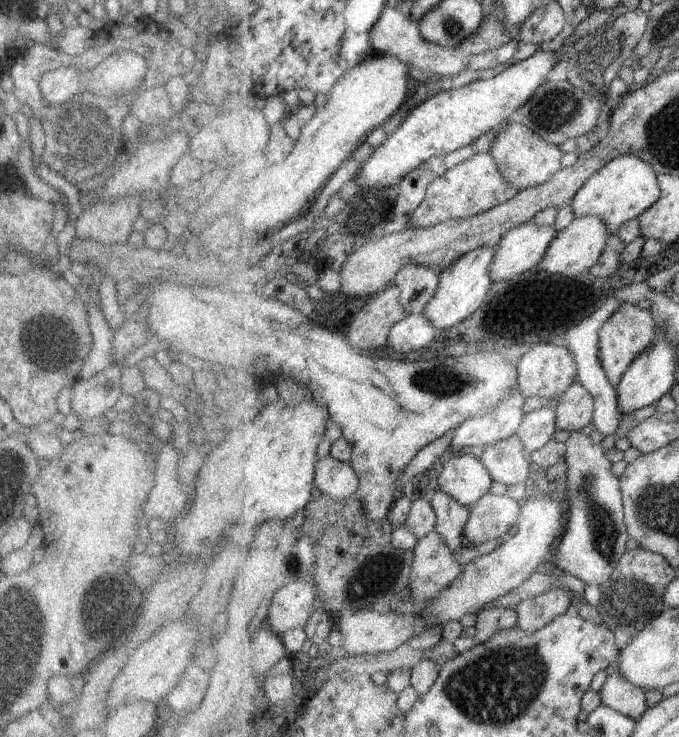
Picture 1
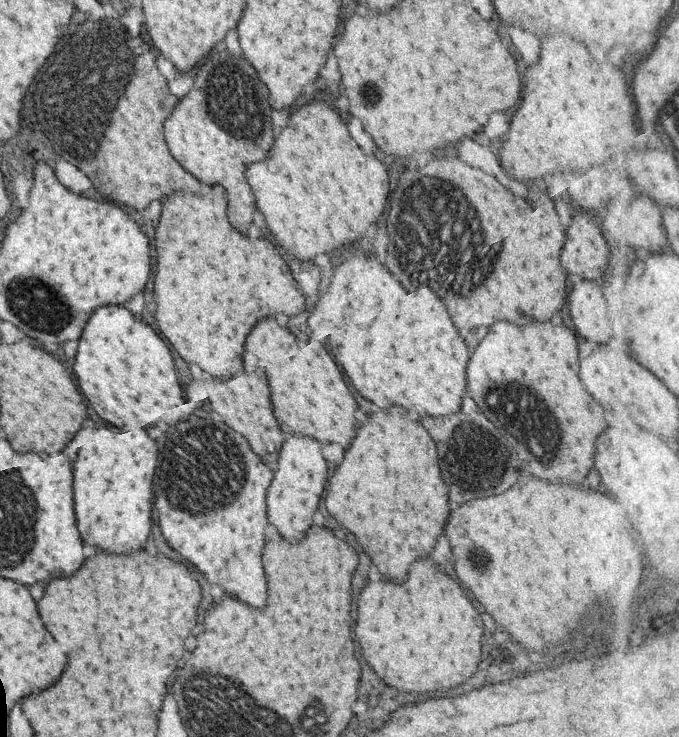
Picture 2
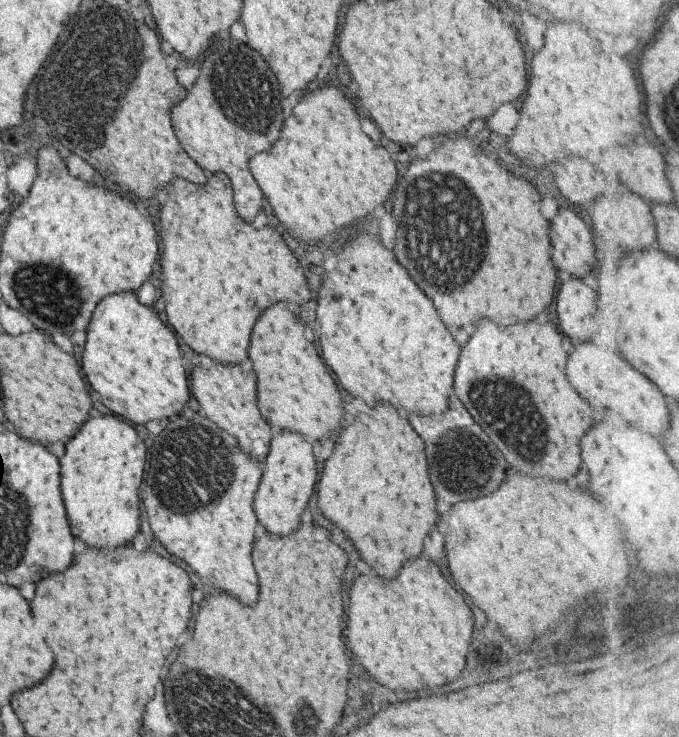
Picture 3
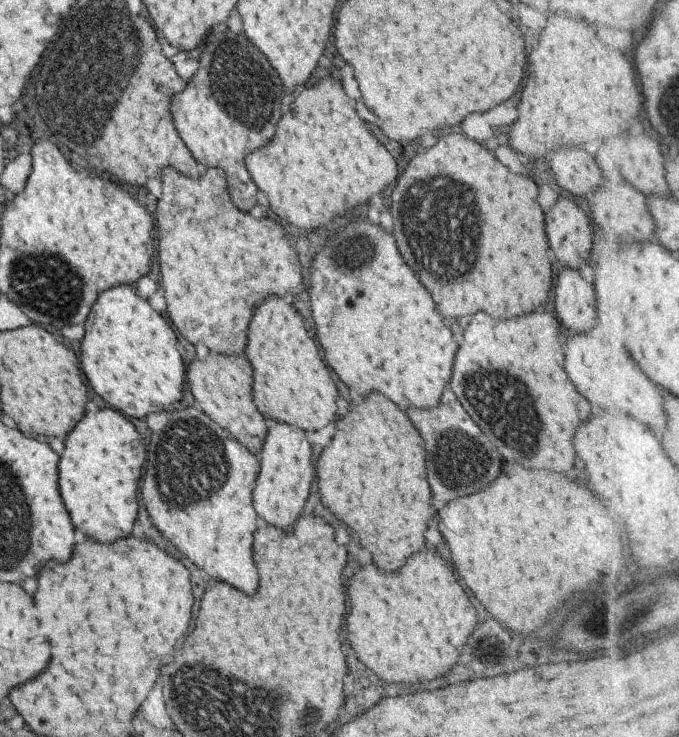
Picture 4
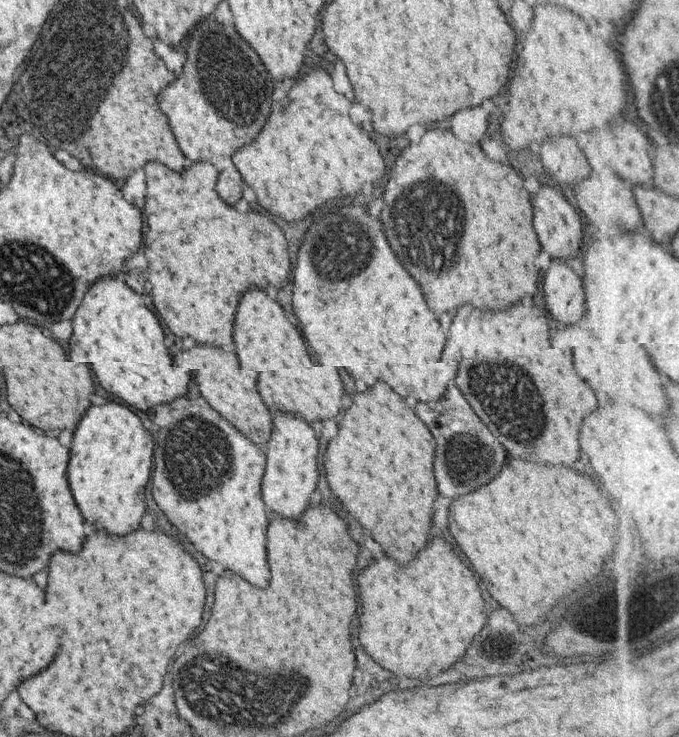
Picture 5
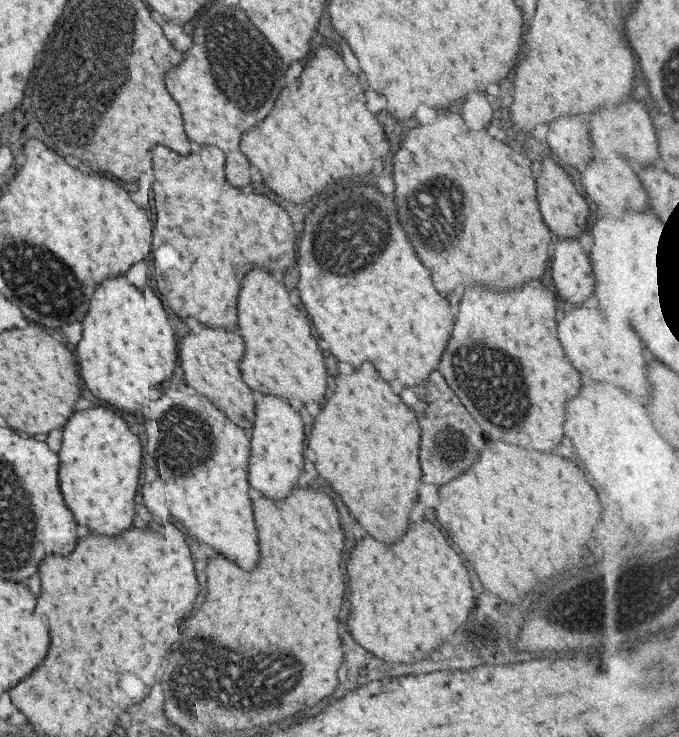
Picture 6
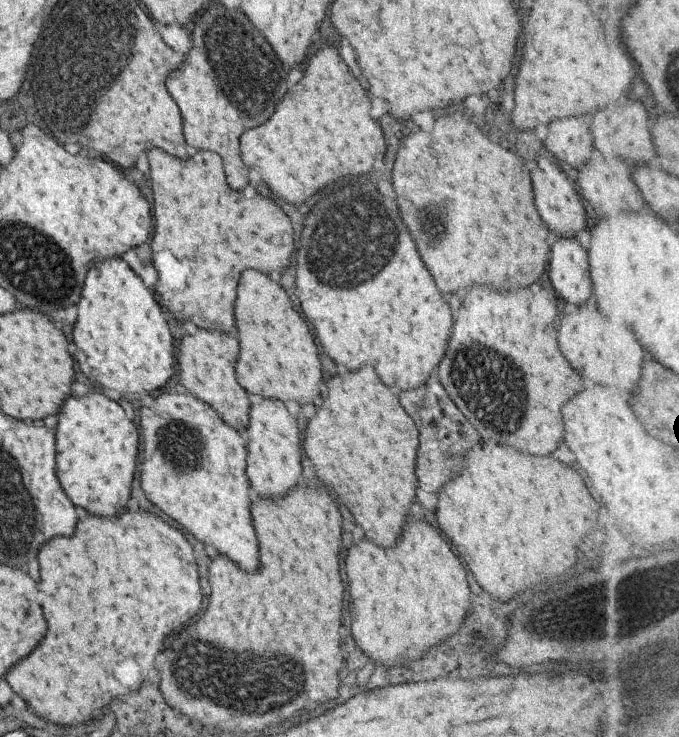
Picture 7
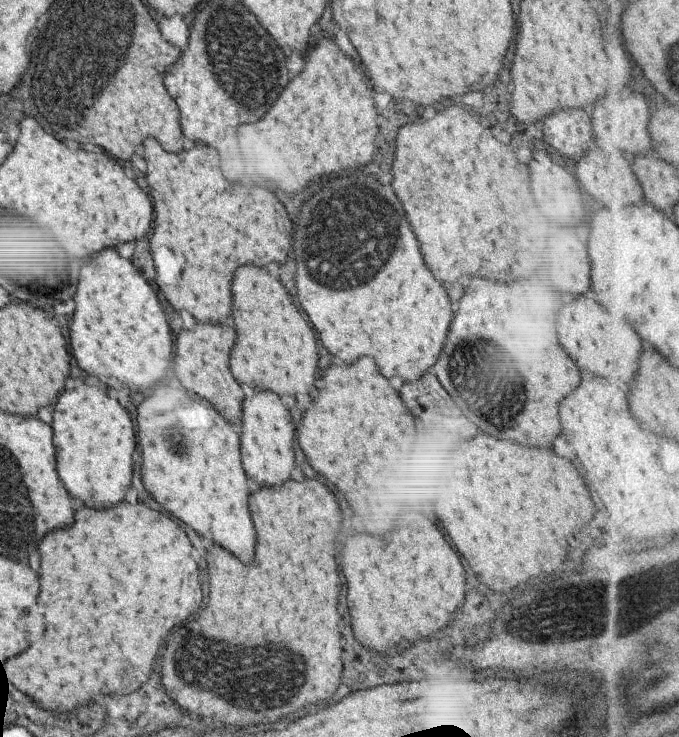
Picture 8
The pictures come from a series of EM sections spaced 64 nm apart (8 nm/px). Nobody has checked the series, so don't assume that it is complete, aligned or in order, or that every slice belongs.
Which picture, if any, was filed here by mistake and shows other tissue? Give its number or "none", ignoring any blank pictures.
1

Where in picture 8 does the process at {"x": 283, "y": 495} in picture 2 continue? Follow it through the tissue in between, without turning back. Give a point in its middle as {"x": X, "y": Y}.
{"x": 266, "y": 435}

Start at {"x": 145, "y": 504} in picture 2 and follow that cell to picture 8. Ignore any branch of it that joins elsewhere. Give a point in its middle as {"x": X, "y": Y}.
{"x": 93, "y": 438}

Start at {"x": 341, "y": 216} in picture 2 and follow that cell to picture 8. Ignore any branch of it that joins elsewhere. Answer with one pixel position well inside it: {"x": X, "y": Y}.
{"x": 324, "y": 122}

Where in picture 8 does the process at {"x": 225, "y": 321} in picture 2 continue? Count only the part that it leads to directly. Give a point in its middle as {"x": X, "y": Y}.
{"x": 204, "y": 228}

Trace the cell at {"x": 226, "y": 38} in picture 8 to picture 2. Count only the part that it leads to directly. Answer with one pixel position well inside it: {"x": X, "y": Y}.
{"x": 224, "y": 125}

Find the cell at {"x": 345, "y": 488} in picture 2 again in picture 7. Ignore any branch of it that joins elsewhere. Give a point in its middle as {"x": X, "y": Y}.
{"x": 363, "y": 442}

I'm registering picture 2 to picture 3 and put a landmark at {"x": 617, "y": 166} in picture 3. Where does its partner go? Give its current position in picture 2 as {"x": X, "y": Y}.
{"x": 626, "y": 161}

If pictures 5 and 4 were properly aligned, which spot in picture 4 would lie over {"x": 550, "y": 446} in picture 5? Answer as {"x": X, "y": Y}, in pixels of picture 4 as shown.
{"x": 540, "y": 446}

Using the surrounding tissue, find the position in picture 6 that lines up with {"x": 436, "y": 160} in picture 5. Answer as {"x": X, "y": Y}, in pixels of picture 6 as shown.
{"x": 445, "y": 150}

